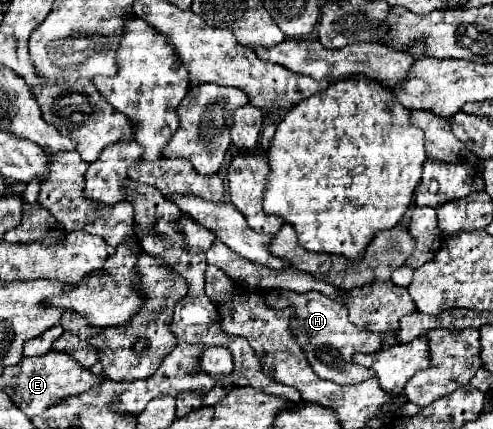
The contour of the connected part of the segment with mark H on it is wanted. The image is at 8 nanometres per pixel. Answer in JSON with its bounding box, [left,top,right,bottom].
[265,290,381,384]

